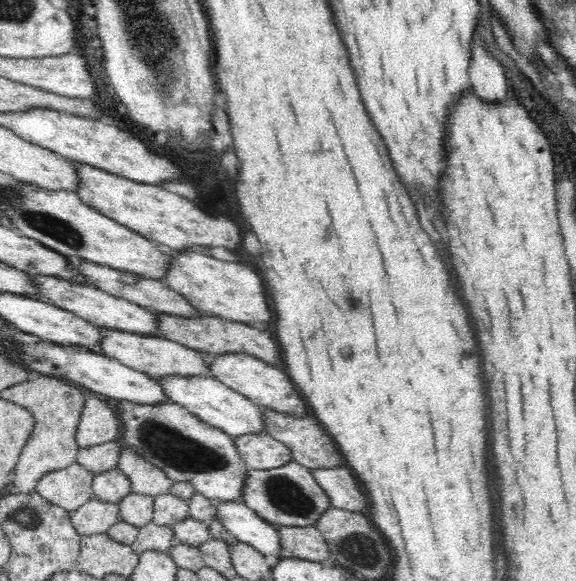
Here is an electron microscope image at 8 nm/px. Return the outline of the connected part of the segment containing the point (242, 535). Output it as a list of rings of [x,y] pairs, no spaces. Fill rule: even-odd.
[[[241,500],[217,501],[216,518],[238,542],[245,542],[259,550],[263,555],[272,554],[283,558],[282,541],[275,525],[264,521]]]

